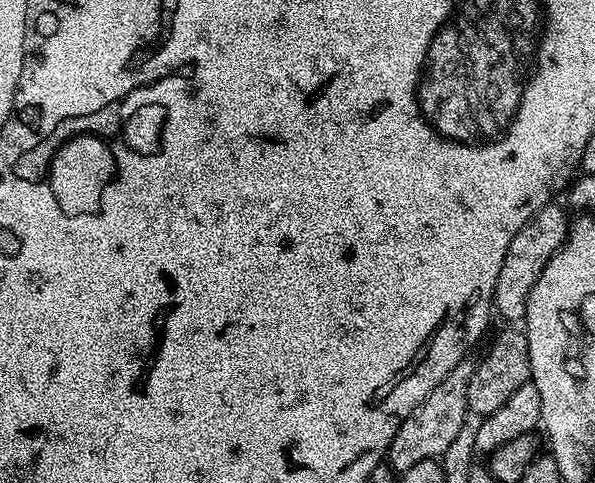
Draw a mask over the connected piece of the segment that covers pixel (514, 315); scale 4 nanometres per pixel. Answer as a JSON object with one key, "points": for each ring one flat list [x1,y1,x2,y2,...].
{"points":[[557,202,544,204,511,238,511,246,507,246,507,258,503,258,503,270,499,270,499,278,493,291,493,307,496,315,501,315,505,322,524,321,529,292,539,282,539,274,543,274,543,266,562,248,569,238,571,216,568,216]]}

